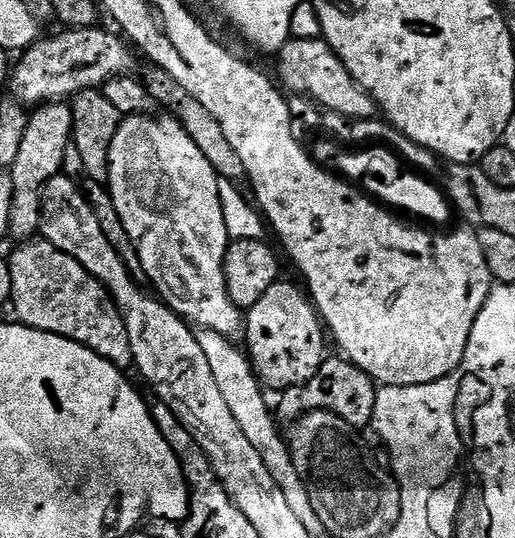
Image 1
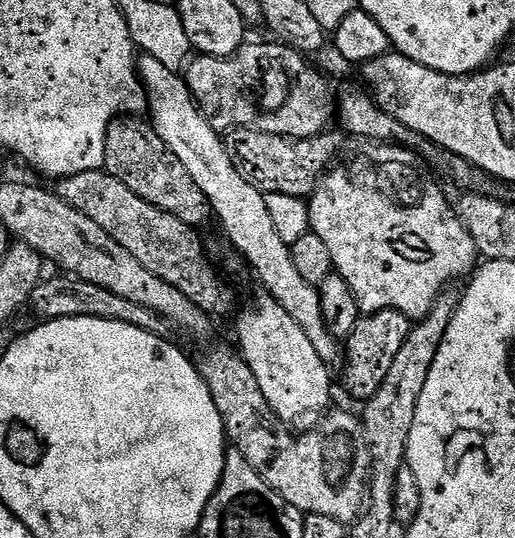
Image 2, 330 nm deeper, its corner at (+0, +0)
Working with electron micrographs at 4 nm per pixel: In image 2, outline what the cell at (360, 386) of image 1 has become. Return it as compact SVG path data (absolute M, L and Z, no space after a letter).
M392 308L361 315L352 333L346 337L346 359L342 364L344 384L354 399L359 402L368 401L378 390L385 381L386 374L389 373L390 366L393 365L394 358L397 357L398 350L401 350L404 339L410 334L413 325L413 321Z

